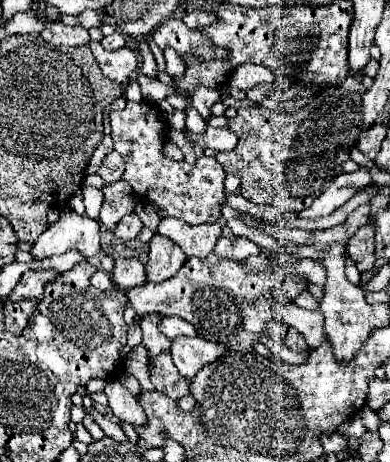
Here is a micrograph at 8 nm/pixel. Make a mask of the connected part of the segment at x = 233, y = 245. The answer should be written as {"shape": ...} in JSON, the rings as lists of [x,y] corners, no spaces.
{"shape":[[[219,237],[217,245],[215,245],[215,255],[225,257],[225,259],[247,259],[251,255],[258,255],[260,247],[255,245],[253,241],[249,241],[247,237]]]}

